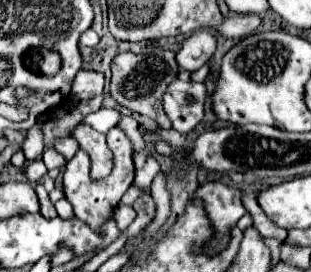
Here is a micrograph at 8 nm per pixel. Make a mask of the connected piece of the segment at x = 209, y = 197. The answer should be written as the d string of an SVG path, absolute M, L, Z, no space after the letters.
M208 182L196 190L194 198L204 200L208 218L216 228L216 238L206 244L208 252L214 254L218 250L224 250L224 246L228 244L228 230L236 226L236 222L246 214L240 196L242 194L238 188L224 186L222 182Z

